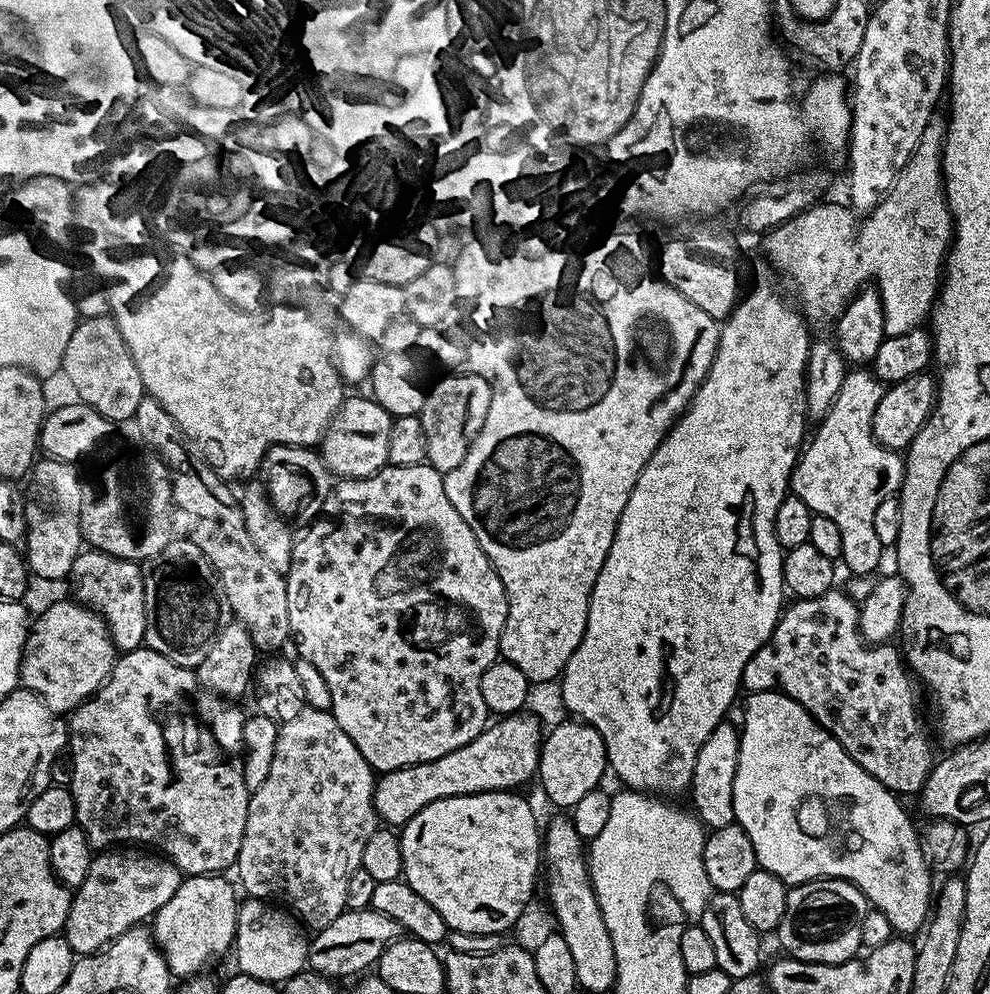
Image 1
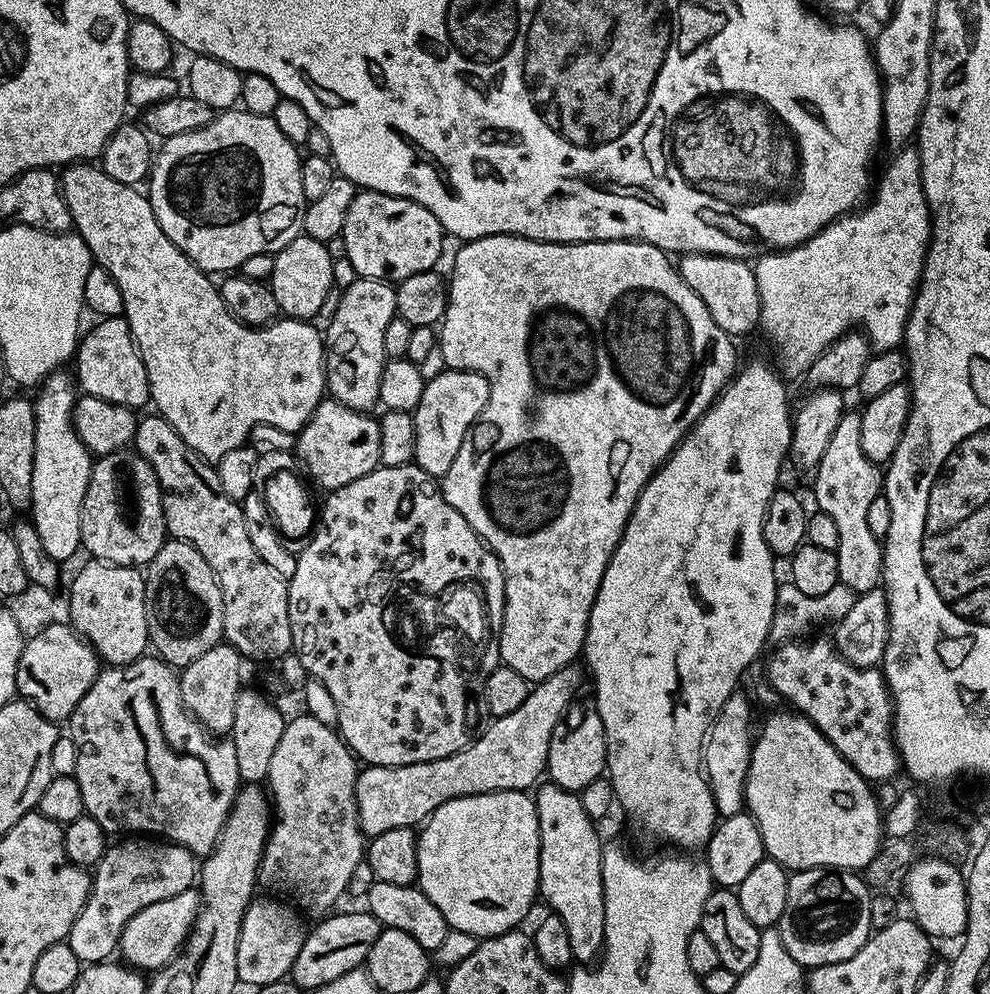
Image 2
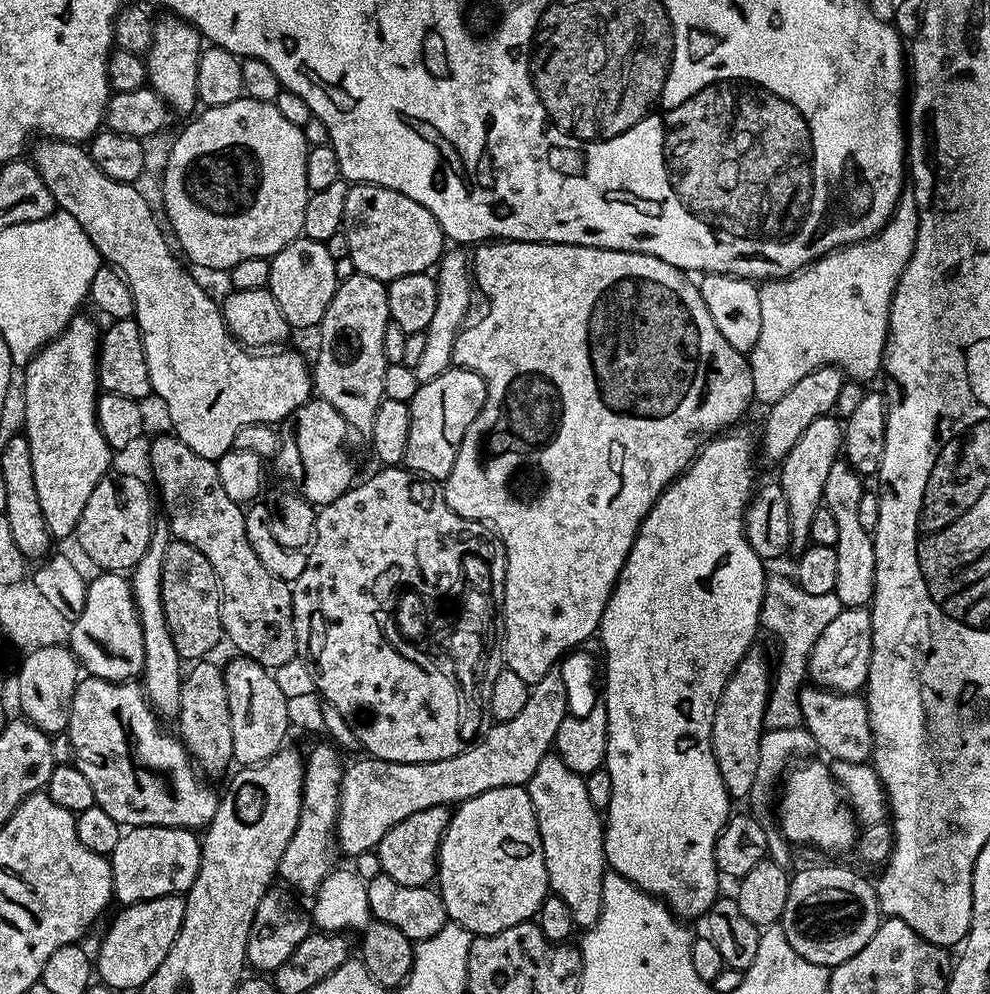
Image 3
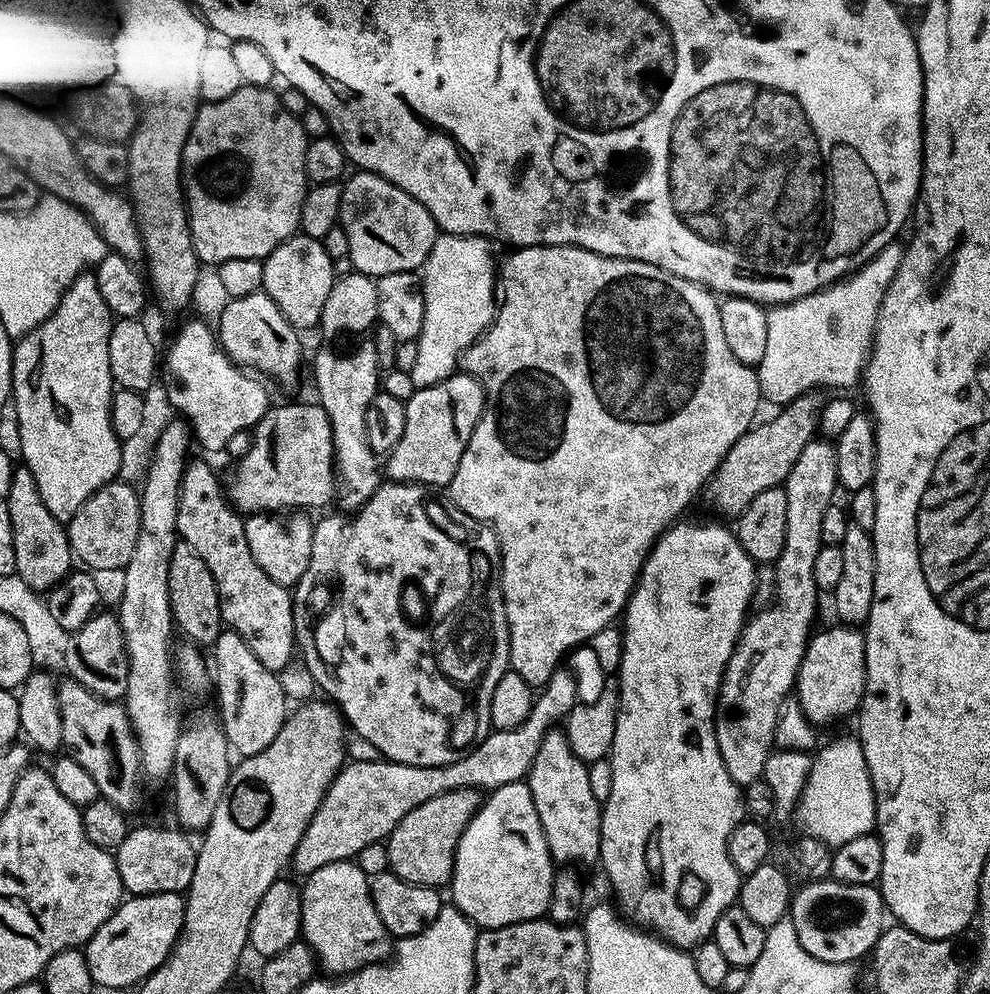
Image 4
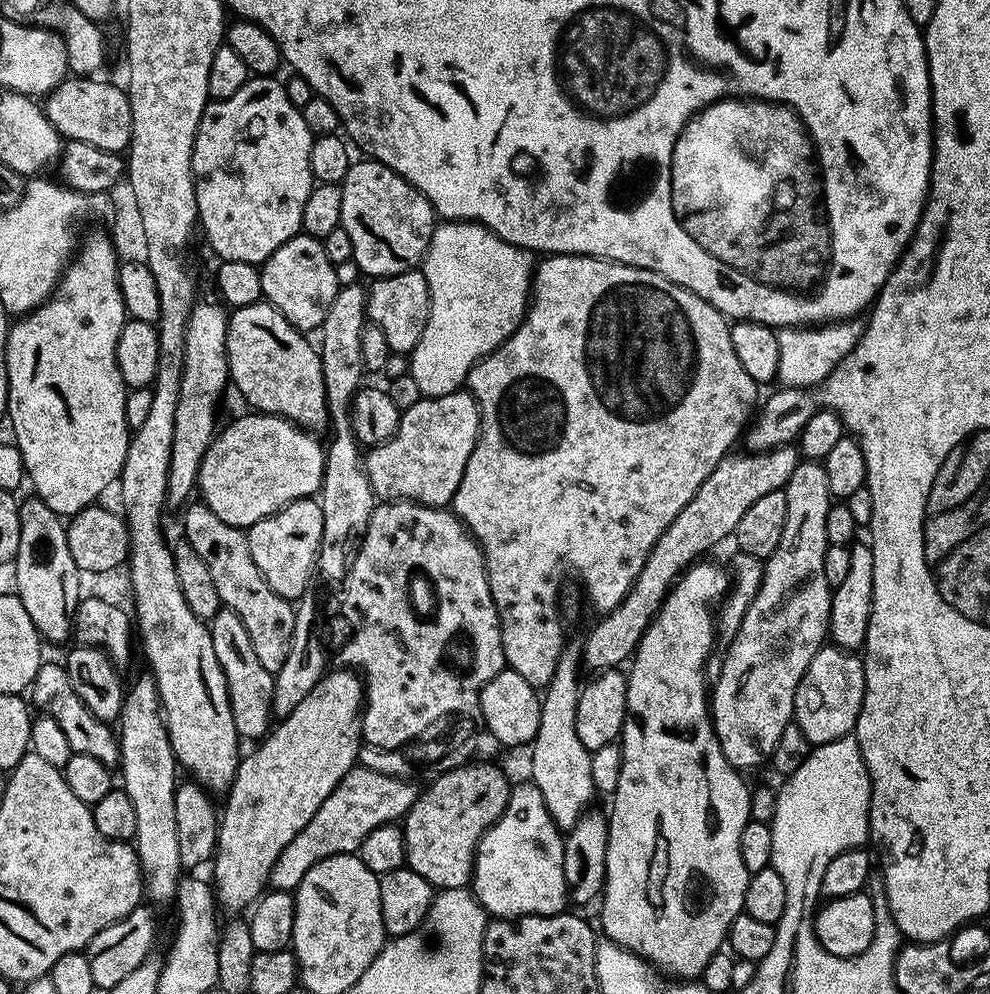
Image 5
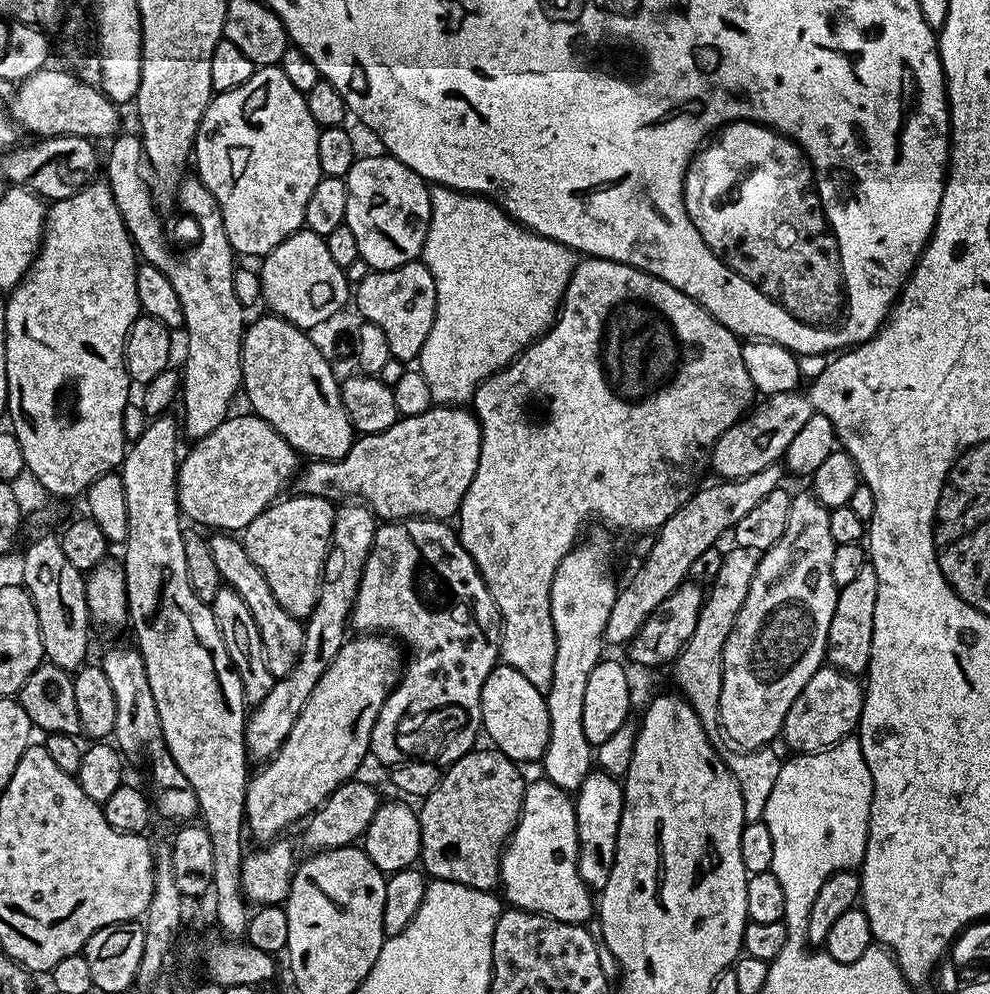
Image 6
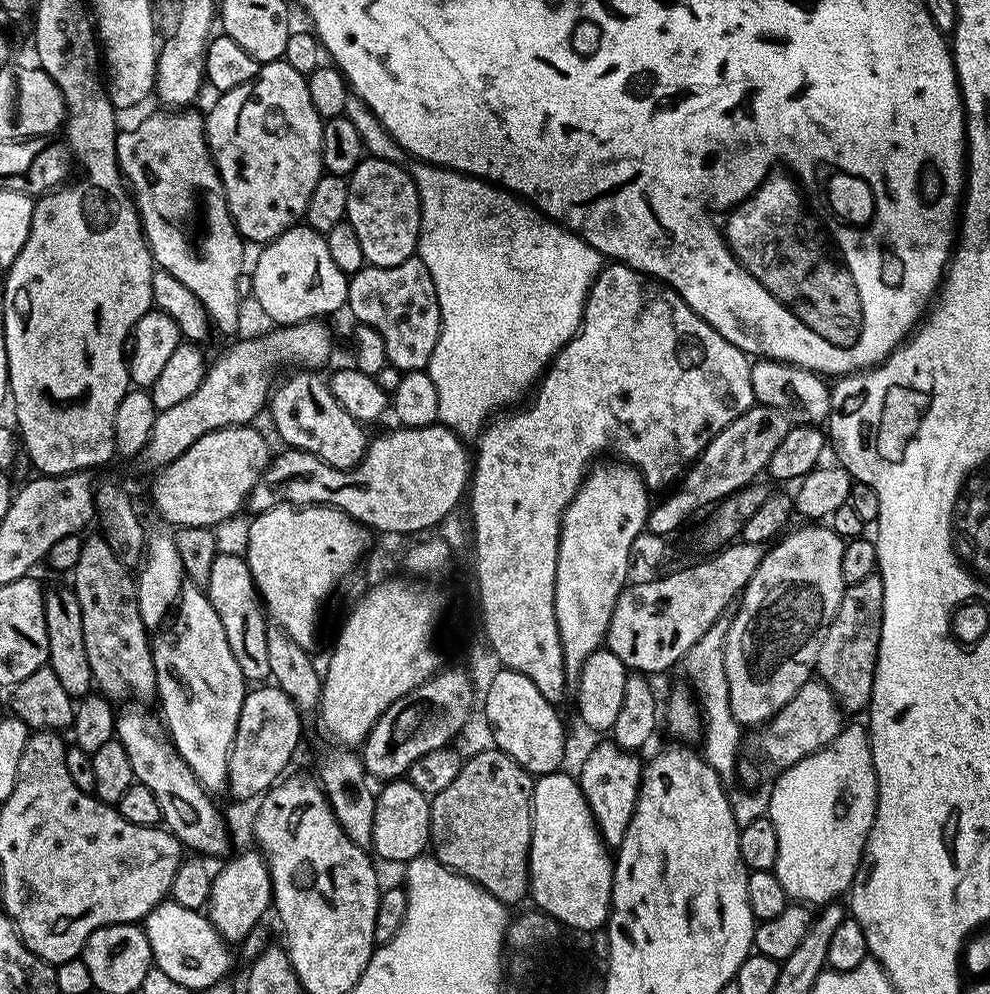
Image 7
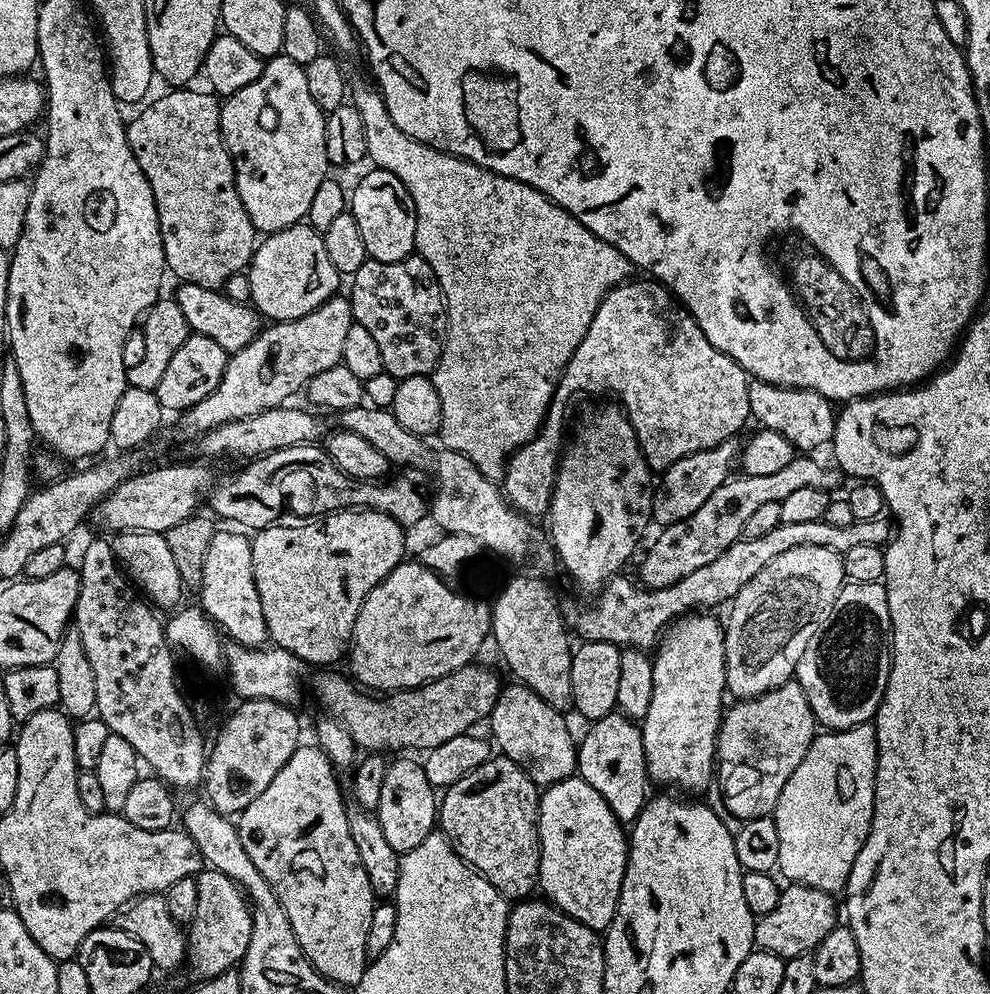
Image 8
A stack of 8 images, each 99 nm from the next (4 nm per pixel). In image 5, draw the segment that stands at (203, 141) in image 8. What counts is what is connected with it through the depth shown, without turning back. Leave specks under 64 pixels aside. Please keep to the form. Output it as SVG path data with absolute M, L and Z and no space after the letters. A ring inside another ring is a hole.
M197 302L192 308L190 322L186 326L186 362L182 374L178 410L174 410L174 434L170 446L168 471L168 504L172 506L187 505L190 500L188 495L191 492L193 495L197 491L200 463L218 431L216 403L219 402L224 387L227 389L230 384L226 354L229 313L219 303L216 304Z

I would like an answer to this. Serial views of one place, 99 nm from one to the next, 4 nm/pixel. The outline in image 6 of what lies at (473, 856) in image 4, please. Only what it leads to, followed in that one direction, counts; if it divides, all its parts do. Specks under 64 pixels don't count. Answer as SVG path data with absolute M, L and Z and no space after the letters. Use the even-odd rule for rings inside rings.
M539 778L524 790L524 805L520 811L520 821L502 852L499 879L504 884L502 896L513 908L523 908L526 912L538 912L555 920L584 924L594 916L594 896L580 877L576 865L580 854L580 843L576 834L576 805L573 797L552 784L546 778Z

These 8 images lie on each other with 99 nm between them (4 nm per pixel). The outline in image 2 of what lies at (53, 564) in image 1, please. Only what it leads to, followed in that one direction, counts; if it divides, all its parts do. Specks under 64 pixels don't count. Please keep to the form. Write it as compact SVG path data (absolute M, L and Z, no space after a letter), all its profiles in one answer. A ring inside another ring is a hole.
M68 370L51 372L38 391L40 393L34 396L36 429L30 519L38 538L42 538L46 554L61 562L82 547L82 502L86 498L94 456L78 438L72 424L72 411L78 406L78 385L73 373Z

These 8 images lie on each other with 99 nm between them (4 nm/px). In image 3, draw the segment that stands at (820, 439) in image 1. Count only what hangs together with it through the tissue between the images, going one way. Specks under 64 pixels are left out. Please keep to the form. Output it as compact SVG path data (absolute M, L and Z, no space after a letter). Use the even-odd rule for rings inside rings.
M838 458L830 466L830 475L826 477L823 507L834 514L838 522L838 542L835 550L838 554L838 582L836 597L844 608L863 608L871 605L872 595L876 592L876 555L872 545L873 533L862 530L858 523L858 502L862 502L866 491L865 481L854 471L847 460Z

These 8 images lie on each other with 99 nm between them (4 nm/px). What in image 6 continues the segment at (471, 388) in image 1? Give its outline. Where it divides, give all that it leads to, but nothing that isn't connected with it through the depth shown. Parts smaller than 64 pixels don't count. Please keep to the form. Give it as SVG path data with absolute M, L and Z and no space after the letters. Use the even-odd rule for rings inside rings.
M433 406L427 408L422 414L417 416L405 416L398 418L390 430L379 432L378 434L360 434L353 439L352 449L340 460L312 460L299 469L294 480L294 488L302 496L321 496L333 502L344 502L349 498L355 498L371 508L372 513L381 521L391 522L393 520L411 520L413 518L427 518L429 520L447 521L448 516L455 517L460 510L460 503L470 486L474 482L474 470L478 470L478 458L480 457L480 421L467 407L464 406Z

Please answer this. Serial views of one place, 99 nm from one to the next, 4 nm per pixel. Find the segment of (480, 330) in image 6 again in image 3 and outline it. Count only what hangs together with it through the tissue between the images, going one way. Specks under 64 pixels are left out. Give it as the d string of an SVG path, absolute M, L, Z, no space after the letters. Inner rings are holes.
M445 251L435 269L436 285L438 286L438 310L434 310L434 318L430 318L430 326L426 332L426 350L414 369L417 381L432 380L447 372L452 364L452 347L456 334L465 323L464 315L468 312L468 303L474 296L474 284L470 279L470 260L460 252Z

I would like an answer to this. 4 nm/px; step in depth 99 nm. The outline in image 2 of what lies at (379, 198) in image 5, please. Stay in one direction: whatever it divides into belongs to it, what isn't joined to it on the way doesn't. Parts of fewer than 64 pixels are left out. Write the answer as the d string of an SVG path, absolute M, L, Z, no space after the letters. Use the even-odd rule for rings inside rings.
M357 191L346 214L342 233L346 242L347 263L352 264L357 277L365 280L399 282L410 274L431 272L444 252L444 227L422 206L413 200L381 192Z

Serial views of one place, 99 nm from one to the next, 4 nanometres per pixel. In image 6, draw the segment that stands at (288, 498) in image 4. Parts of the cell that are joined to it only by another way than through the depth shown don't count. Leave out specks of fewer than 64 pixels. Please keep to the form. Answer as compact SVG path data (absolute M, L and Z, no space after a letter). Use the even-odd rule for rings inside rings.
M255 414L248 416L229 415L210 434L195 441L188 453L183 453L176 469L176 497L180 503L181 513L188 516L196 524L205 524L208 530L223 530L228 534L236 534L248 528L258 514L267 510L281 495L284 487L293 483L298 472L298 453L270 426L263 418Z

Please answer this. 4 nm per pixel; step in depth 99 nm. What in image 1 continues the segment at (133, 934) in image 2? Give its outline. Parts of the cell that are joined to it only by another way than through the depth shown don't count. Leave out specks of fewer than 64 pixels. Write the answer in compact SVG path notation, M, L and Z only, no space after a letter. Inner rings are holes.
M224 874L189 876L181 879L174 898L162 906L150 921L150 935L164 955L168 970L176 978L203 973L215 956L233 947L236 938L237 889Z

